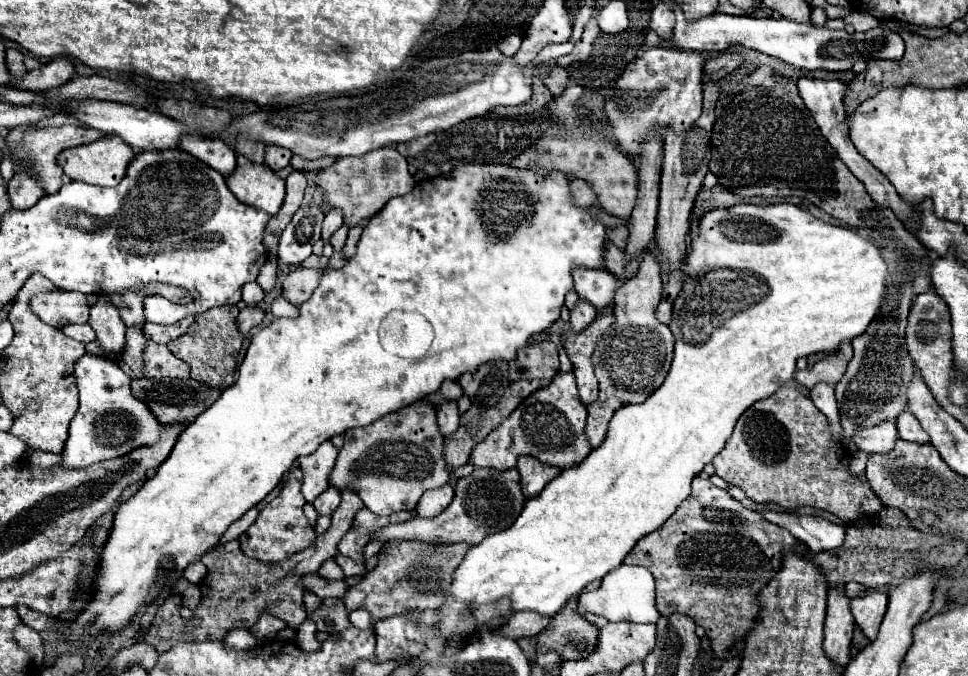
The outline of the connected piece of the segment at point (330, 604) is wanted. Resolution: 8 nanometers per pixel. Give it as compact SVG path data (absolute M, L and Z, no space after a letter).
M323 599L321 605L311 613L311 619L315 621L317 631L325 633L339 633L351 625L349 613L341 599Z

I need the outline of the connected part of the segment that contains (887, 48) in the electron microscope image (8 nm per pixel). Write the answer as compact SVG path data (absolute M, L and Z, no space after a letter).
M677 11L671 43L677 49L693 49L693 51L727 51L733 45L743 45L743 47L773 55L783 63L789 63L805 71L815 71L815 69L849 71L855 61L869 61L869 59L899 61L903 57L901 35L883 27L875 27L865 33L847 33L845 29L829 29L829 27L817 27L809 23L795 23L783 17L753 19L753 17L735 17L725 13L713 13L703 19L689 21L685 19L683 11Z

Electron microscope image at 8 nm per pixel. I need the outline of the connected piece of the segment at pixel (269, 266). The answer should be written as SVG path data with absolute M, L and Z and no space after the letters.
M267 255L267 263L261 267L257 283L263 287L265 293L269 293L273 289L273 285L275 285L275 279L277 279L277 255L275 257Z

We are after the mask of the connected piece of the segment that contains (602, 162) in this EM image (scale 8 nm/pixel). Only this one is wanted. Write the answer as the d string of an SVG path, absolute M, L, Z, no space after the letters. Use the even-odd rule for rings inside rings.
M571 81L569 87L565 89L565 93L561 97L555 97L547 105L549 111L555 115L555 119L559 119L561 129L549 131L533 147L525 149L517 159L509 161L509 165L527 167L537 173L547 173L547 171L559 169L573 177L585 179L593 187L593 191L597 195L597 203L603 207L603 211L607 211L615 217L621 217L621 219L629 219L629 215L637 203L637 193L639 193L637 167L629 161L629 157L625 157L611 143L607 143L603 139L603 135L593 133L587 127L579 127L585 121L583 117L579 117L579 113L573 107L573 103L579 97L581 97L581 87ZM565 125L567 125L567 129L565 129Z

